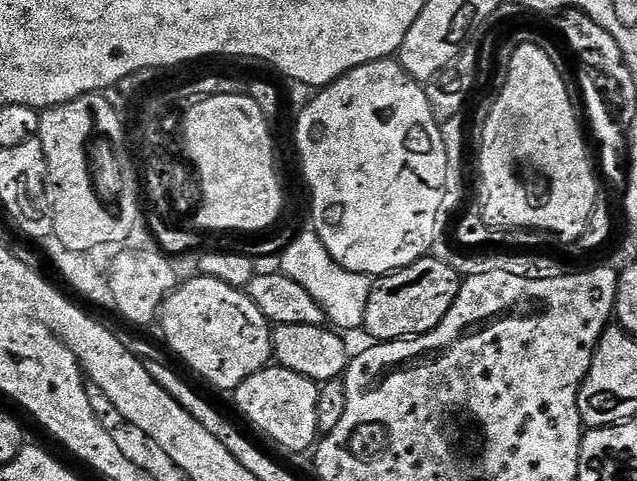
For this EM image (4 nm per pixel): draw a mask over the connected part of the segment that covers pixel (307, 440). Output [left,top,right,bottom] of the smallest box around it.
[232,366,320,453]

